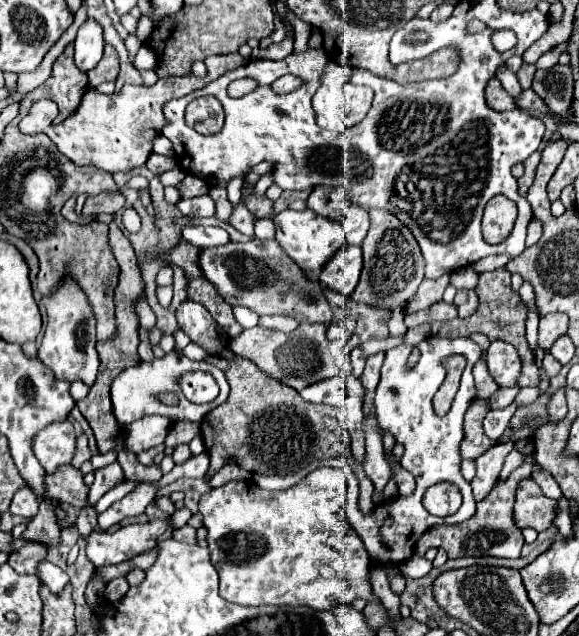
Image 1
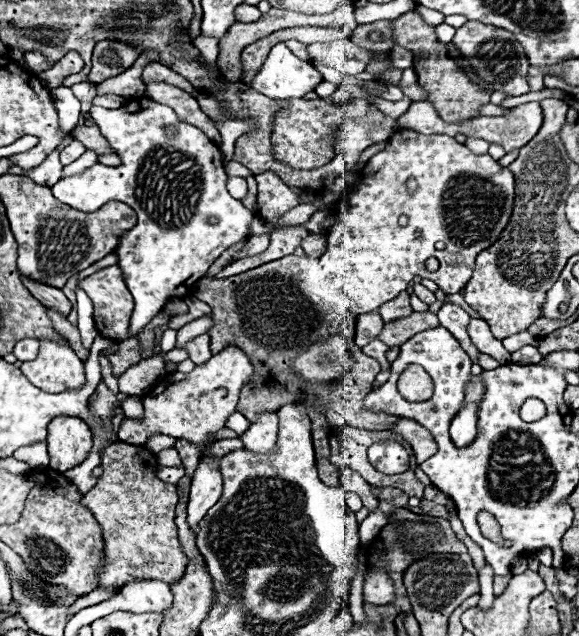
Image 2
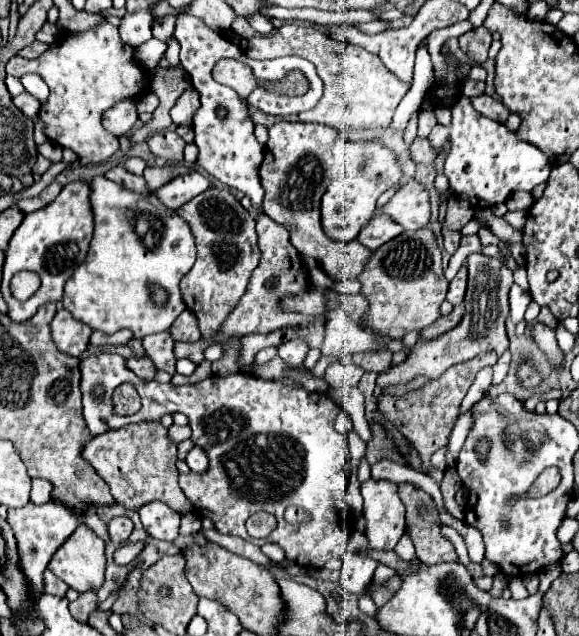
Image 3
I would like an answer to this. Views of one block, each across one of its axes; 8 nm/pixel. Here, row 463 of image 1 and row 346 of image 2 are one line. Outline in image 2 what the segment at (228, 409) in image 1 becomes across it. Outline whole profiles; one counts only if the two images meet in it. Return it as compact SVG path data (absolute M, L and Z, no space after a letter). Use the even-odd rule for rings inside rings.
M290 254L230 278L200 278L194 296L212 308L214 326L208 332L212 354L218 354L228 344L234 344L244 350L254 364L252 376L240 390L238 412L254 422L262 412L276 412L286 404L302 404L312 420L312 440L320 480L328 486L338 486L338 468L330 462L328 424L324 420L324 414L316 410L314 404L322 402L334 410L352 406L356 408L356 416L362 418L362 428L366 430L386 430L392 426L396 416L364 410L362 400L374 386L374 378L380 372L380 362L366 356L358 346L354 346L356 342L352 342L352 339L356 336L356 318L360 315L355 315L350 310L340 312L340 306L334 306L334 302L330 302L330 288L326 286L322 273L314 273L316 270L318 258ZM334 330L344 337L351 336L348 342L354 360L352 370L344 372L342 378L332 382L306 382L298 378L292 372L290 362Z

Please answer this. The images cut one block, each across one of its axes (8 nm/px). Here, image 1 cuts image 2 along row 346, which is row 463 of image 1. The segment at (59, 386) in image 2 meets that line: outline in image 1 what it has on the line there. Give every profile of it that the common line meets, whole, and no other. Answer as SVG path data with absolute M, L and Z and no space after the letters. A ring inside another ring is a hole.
M68 420L48 424L32 438L32 450L48 474L70 464L76 452L76 434L72 424Z

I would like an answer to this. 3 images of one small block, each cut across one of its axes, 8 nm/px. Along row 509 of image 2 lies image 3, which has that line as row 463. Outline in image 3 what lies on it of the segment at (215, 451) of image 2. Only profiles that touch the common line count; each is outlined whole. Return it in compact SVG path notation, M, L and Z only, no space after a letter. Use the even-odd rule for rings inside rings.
M194 446L194 448L190 450L190 454L186 456L186 462L188 462L190 470L196 472L196 474L204 474L204 472L208 470L208 466L210 466L208 454L206 454L202 448L198 448L198 446Z

